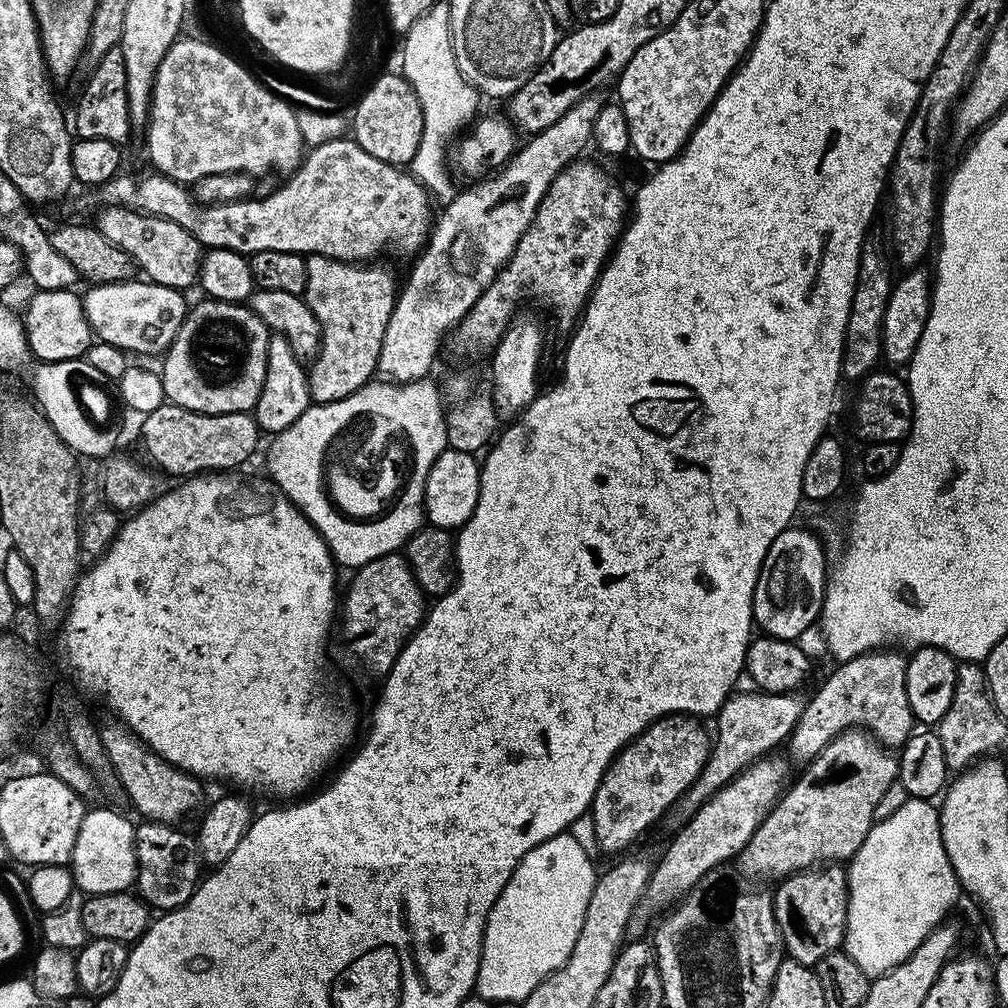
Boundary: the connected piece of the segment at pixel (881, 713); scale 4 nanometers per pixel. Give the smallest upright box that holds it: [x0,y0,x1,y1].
[788,650,914,762]

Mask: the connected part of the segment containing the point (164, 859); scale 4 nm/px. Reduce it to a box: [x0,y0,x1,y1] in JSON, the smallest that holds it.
[135,822,202,913]

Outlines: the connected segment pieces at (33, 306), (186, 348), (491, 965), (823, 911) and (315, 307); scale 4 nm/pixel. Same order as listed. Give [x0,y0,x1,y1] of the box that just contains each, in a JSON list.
[[22,288,94,364],[162,298,270,414],[478,834,598,1002],[774,866,848,966],[302,255,398,405]]

